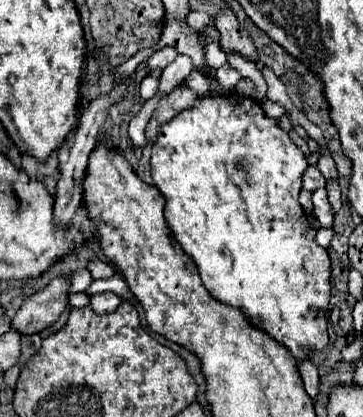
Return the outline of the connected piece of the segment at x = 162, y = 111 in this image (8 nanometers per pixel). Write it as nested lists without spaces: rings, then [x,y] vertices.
[[[178,85],[174,87],[168,95],[162,95],[158,101],[156,111],[152,113],[152,119],[146,125],[146,139],[148,143],[156,143],[156,135],[158,129],[168,123],[170,119],[174,119],[174,115],[178,115],[180,111],[184,111],[186,107],[192,107],[198,101],[198,93],[194,89],[190,89],[188,85]]]

